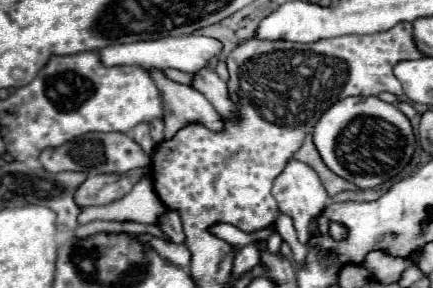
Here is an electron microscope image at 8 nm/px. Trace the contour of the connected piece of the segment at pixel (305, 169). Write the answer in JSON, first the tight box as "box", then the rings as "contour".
{"box":[273,160,331,244],"contour":[[[291,160],[285,170],[275,178],[275,184],[273,184],[273,196],[279,204],[279,210],[281,214],[287,214],[291,220],[293,220],[293,226],[297,230],[297,238],[301,244],[305,244],[309,240],[309,222],[321,214],[321,210],[325,210],[325,206],[331,202],[331,198],[327,196],[319,176],[315,174],[313,168],[309,168],[307,164],[303,162],[297,162],[297,160]]]}

